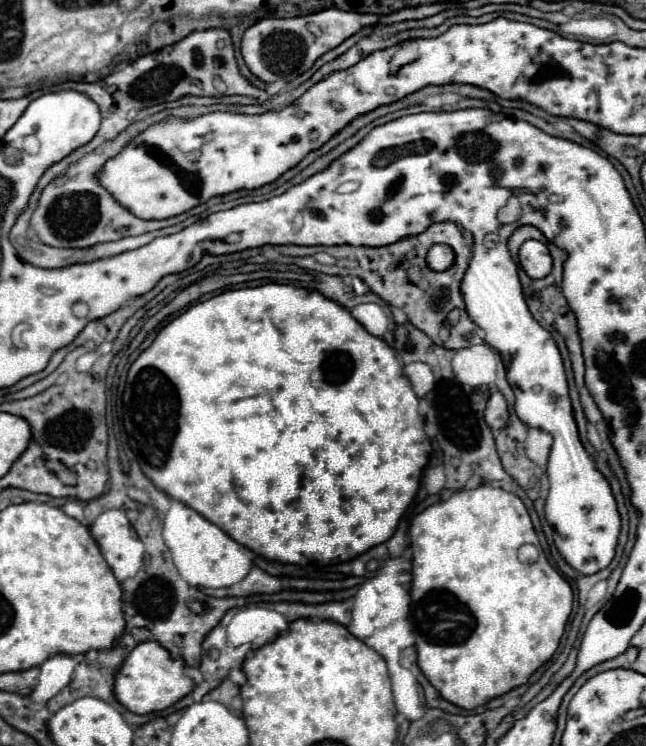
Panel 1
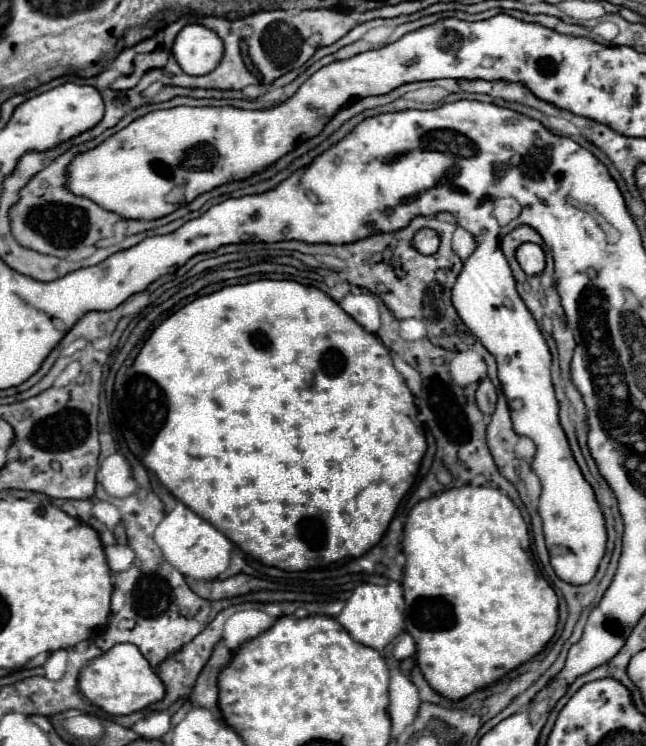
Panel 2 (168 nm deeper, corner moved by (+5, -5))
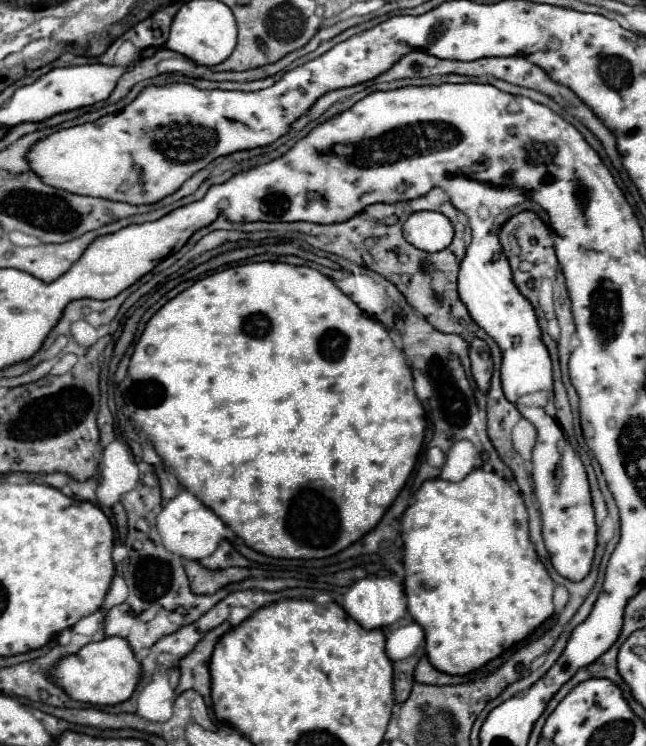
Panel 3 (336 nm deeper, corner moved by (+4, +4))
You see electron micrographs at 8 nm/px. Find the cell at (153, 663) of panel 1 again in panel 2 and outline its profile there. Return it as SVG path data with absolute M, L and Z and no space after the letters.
M118 643L104 655L98 655L96 659L88 661L80 669L78 687L84 699L88 699L92 705L100 707L110 715L130 715L164 697L164 683L160 683L158 675L152 671L150 663L144 659L138 647L130 643Z

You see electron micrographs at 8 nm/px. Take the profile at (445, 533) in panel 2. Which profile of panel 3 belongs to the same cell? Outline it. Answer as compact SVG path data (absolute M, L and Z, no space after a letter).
M481 468L461 482L427 480L401 518L407 610L425 632L429 662L445 674L465 676L501 656L553 616L553 580L529 540L525 504L505 478Z

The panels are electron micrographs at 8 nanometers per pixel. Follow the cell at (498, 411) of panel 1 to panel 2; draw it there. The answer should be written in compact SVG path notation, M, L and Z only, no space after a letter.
M488 377L480 379L478 383L478 389L476 389L476 403L480 407L480 411L484 415L492 415L494 407L496 407L496 391L494 391L494 385Z

